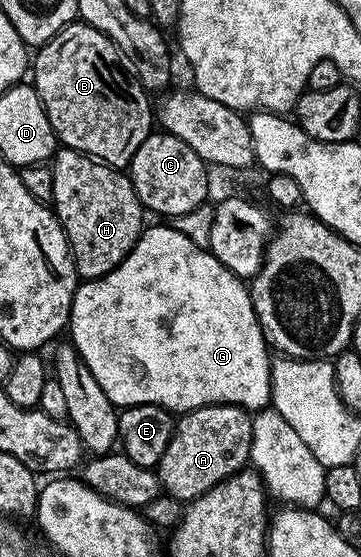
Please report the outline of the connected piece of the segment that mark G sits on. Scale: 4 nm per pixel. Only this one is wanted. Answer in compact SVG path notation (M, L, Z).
M163 224L167 226L151 226L148 225L140 234L137 244L125 256L125 260L115 270L110 270L104 278L93 278L84 281L82 285L76 289L75 299L71 305L71 320L69 323L70 341L73 343L77 353L83 357L83 363L89 368L89 372L93 372L93 376L97 376L97 384L101 384L101 388L105 392L105 396L109 396L109 400L116 408L125 406L140 406L141 404L153 404L154 406L164 406L165 409L172 412L186 412L188 410L196 410L202 406L217 406L226 404L228 406L241 406L248 412L256 412L266 409L271 406L271 364L273 361L272 355L267 355L269 351L269 343L263 337L263 329L259 323L259 317L255 315L255 305L251 302L251 291L245 285L244 279L238 278L233 272L229 272L229 268L225 268L225 264L221 264L221 260L217 260L211 255L210 249L193 244L193 240L189 240L189 236L185 236L181 231L175 229L174 225Z

